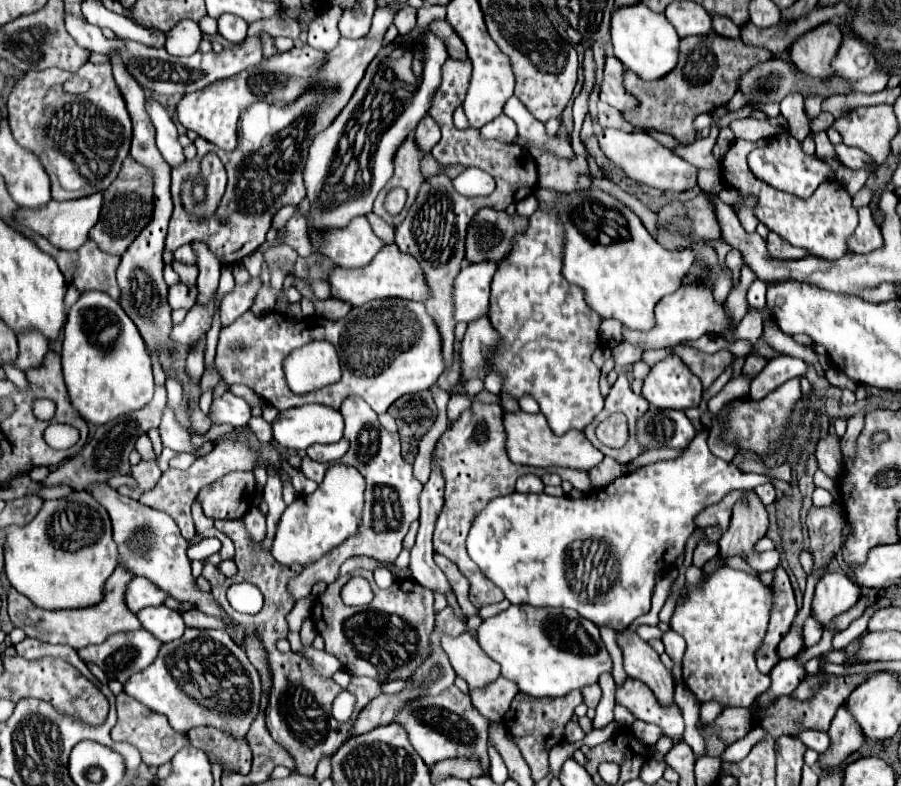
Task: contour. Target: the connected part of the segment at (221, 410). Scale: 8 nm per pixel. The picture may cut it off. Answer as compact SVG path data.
M225 392L223 396L211 402L211 418L219 426L229 424L233 428L241 428L241 426L247 426L251 418L251 408L243 398L231 392Z

